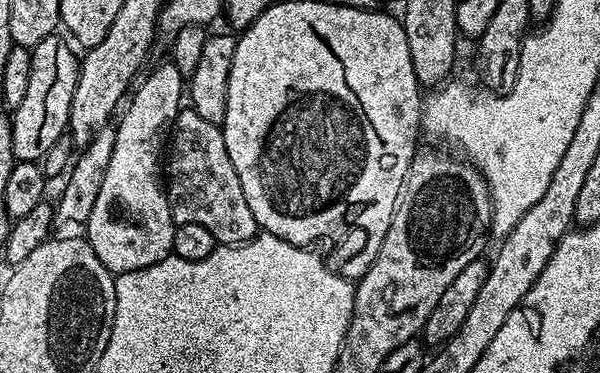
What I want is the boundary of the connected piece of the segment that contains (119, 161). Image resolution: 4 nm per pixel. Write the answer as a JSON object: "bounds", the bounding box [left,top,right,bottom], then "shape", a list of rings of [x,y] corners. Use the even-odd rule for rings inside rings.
{"bounds":[85,61,185,273],"shape":[[[163,61],[163,64],[153,68],[147,80],[141,83],[134,88],[130,96],[131,104],[129,99],[118,116],[120,119],[119,121],[117,119],[116,140],[113,155],[109,160],[109,169],[105,172],[97,203],[85,224],[87,244],[91,246],[93,253],[97,253],[101,265],[105,265],[112,273],[140,271],[168,258],[171,255],[173,233],[177,226],[175,220],[171,218],[165,179],[161,174],[161,156],[175,126],[175,118],[178,117],[185,103],[185,77],[177,69],[177,65],[173,65],[170,61]]]}

